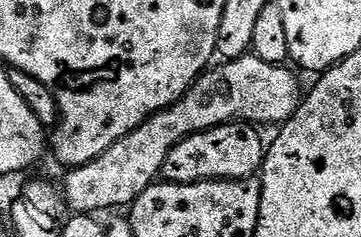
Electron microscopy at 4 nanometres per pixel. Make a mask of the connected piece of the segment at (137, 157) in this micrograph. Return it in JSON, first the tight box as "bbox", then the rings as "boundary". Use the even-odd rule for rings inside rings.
{"bbox":[62,53,302,213],"boundary":[[[251,53],[223,64],[221,71],[209,70],[200,76],[198,82],[189,89],[176,103],[172,103],[165,111],[157,111],[142,125],[138,125],[126,137],[114,141],[98,158],[81,167],[73,167],[67,172],[64,183],[62,182],[62,198],[67,210],[72,213],[101,213],[111,207],[131,208],[132,202],[157,182],[160,169],[166,159],[166,153],[186,137],[199,131],[216,127],[219,123],[230,123],[233,120],[244,120],[253,125],[260,123],[276,123],[283,125],[295,113],[300,105],[302,90],[296,84],[296,79],[284,65],[267,63]]]}

